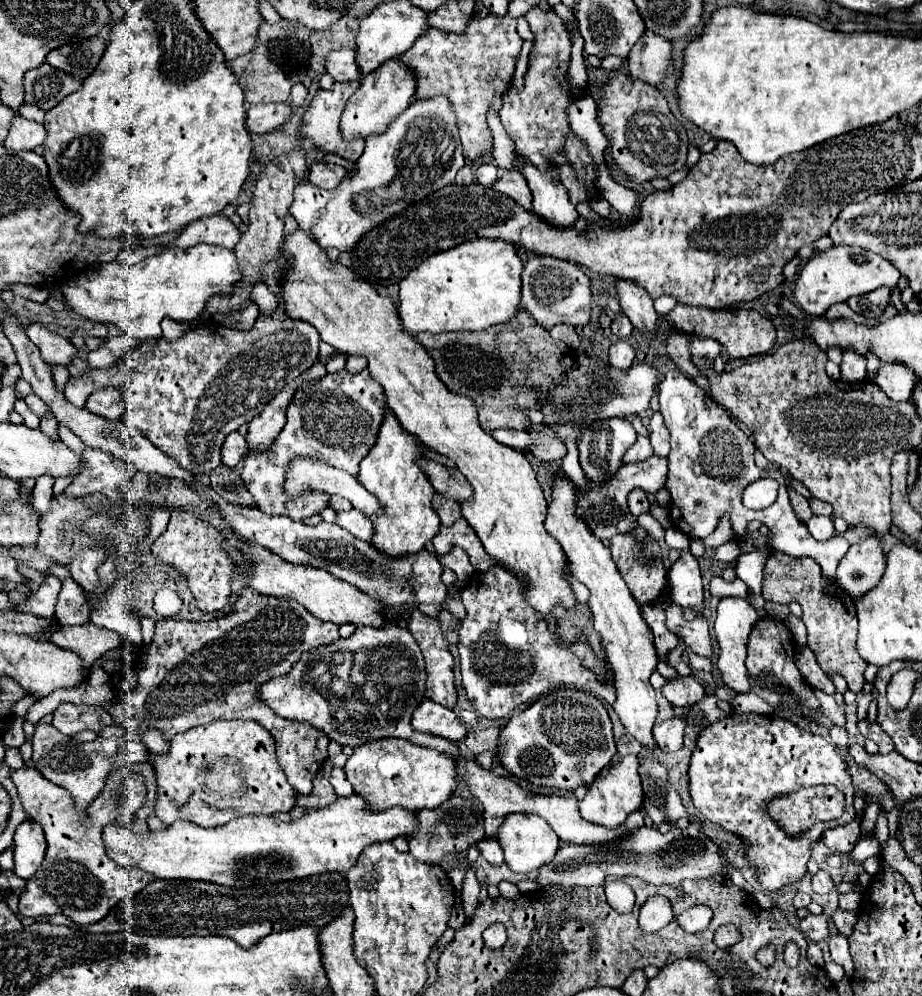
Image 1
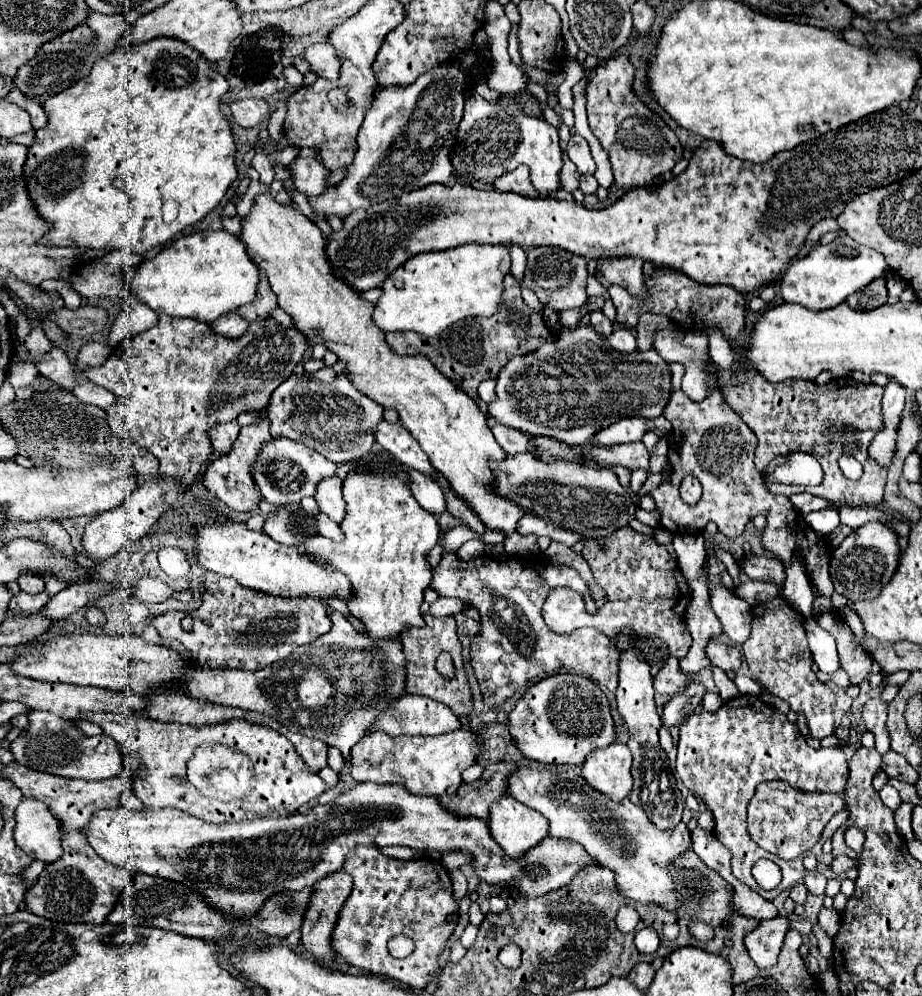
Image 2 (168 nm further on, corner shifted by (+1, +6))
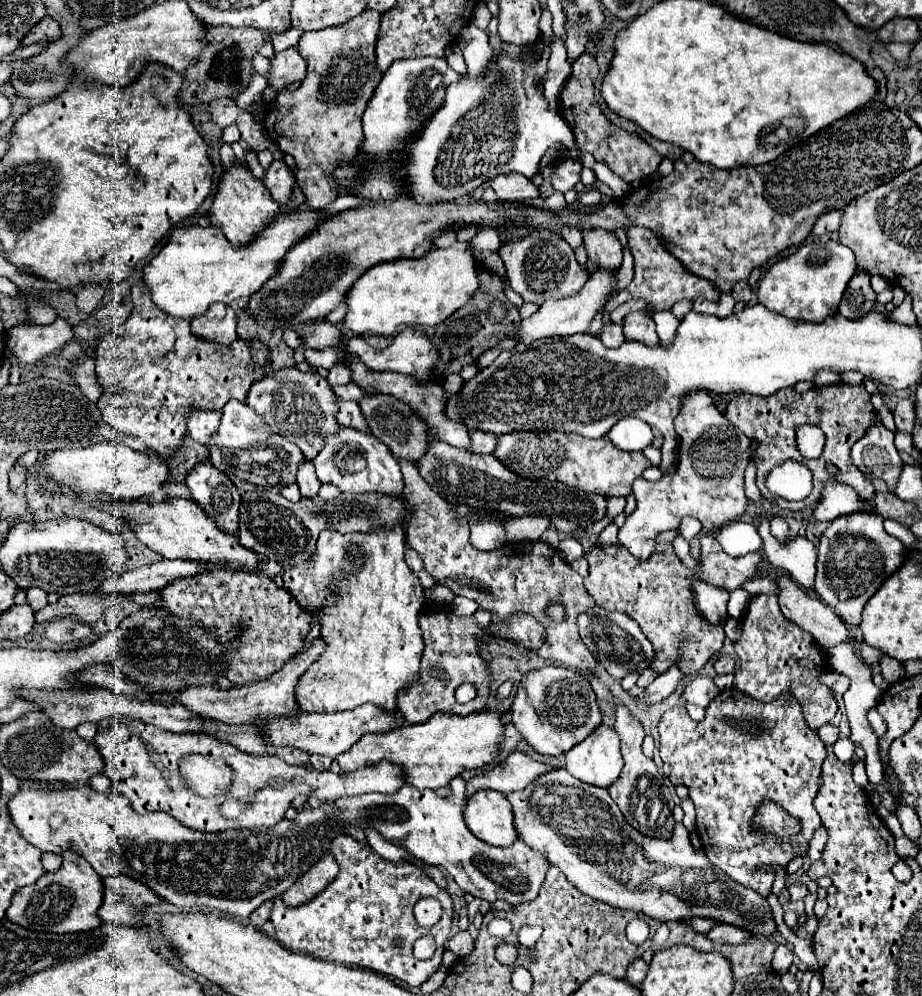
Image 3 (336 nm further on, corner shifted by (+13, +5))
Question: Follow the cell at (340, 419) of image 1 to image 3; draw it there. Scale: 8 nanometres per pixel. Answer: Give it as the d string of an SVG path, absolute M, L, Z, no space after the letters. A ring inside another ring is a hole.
M297 367L273 371L251 387L245 403L255 409L277 435L295 443L309 461L321 451L325 439L335 435L341 427L337 421L339 397L333 393L327 379L313 371L303 373Z

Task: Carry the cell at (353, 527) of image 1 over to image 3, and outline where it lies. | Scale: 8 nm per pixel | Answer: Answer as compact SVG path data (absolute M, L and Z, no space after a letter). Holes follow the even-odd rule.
M305 461L297 473L297 485L301 489L301 497L305 499L313 499L317 497L319 489L321 489L321 481L315 477L315 471L313 471L313 463L311 461Z

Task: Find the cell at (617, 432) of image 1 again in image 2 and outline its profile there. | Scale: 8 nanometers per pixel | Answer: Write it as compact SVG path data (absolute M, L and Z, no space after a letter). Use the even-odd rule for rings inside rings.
M623 418L615 422L613 426L601 430L593 442L601 446L613 446L613 444L623 444L623 442L639 442L647 434L647 422L643 418Z

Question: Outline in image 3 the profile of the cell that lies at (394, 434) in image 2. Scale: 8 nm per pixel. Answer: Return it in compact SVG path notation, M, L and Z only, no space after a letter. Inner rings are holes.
M341 401L339 413L337 413L337 421L339 421L343 427L351 427L351 429L357 429L357 431L371 433L369 423L367 423L367 419L365 419L363 413L361 413L359 403L355 403L355 401Z

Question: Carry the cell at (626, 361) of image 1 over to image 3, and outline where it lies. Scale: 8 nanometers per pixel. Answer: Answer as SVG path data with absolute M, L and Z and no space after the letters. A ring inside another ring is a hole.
M615 323L605 325L603 331L599 333L599 339L601 339L601 343L603 343L605 347L617 349L617 347L625 341L625 337L623 337L623 327L621 327L621 325L615 325Z

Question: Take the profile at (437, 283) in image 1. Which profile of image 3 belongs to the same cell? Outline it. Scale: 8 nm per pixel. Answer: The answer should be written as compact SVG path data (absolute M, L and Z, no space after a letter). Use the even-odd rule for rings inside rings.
M455 243L453 247L439 249L435 247L421 259L395 259L385 261L375 267L371 267L367 273L363 273L351 291L347 293L347 305L349 311L343 319L343 325L351 329L355 335L363 333L375 333L375 335L393 335L399 327L435 327L441 321L445 321L449 315L453 315L459 307L463 307L473 293L479 289L479 277L477 277L477 263L473 259L473 251L469 243Z

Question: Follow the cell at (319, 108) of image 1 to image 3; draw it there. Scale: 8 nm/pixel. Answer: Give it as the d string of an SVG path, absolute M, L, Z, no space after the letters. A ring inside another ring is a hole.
M365 9L363 15L337 25L325 27L319 31L307 31L299 39L299 51L309 65L309 75L295 91L283 91L275 103L267 109L263 119L263 129L267 135L281 147L283 153L293 155L297 163L297 183L307 197L307 203L313 209L323 209L331 201L337 199L339 187L337 181L331 179L331 171L337 167L339 161L351 161L357 155L363 131L361 131L361 115L371 99L377 83L381 81L383 73L375 67L375 43L379 33L379 13Z

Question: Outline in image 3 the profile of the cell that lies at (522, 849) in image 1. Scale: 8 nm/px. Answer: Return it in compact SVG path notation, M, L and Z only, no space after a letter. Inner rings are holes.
M477 791L467 799L463 815L469 831L489 845L511 847L517 841L513 807L499 791Z

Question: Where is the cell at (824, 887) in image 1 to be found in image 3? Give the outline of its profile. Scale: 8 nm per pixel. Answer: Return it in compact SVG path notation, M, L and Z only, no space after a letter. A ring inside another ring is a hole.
M795 881L793 885L787 887L789 889L789 895L791 895L791 901L801 901L809 891L807 891L807 885L803 881Z

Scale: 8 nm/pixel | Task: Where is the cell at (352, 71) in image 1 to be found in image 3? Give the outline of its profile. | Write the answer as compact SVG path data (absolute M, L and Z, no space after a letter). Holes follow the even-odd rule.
M289 47L281 53L275 53L271 59L271 71L269 71L269 85L279 89L287 87L289 83L303 81L307 77L307 63L301 57L297 47Z

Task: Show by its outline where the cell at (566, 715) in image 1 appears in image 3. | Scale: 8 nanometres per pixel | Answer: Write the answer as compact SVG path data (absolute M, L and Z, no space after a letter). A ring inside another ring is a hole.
M543 667L529 671L511 703L511 723L531 749L549 757L563 757L571 747L581 743L601 725L601 711L589 679L563 667Z

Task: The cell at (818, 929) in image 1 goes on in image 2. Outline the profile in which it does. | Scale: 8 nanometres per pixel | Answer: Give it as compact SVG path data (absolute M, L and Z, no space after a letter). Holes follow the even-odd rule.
M771 918L761 920L747 936L745 936L745 948L749 948L749 956L759 968L771 968L773 962L777 962L777 956L765 956L765 954L779 954L781 940L785 938L785 932L789 930L789 922L785 918Z

